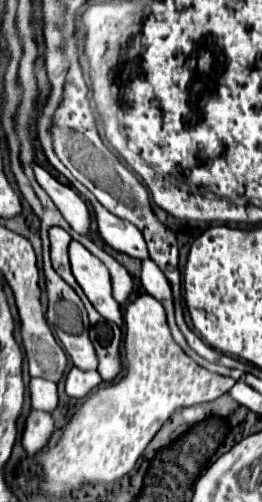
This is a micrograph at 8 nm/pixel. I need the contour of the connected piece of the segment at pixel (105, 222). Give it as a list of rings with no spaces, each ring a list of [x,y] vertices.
[[[88,200],[88,202],[96,210],[98,232],[106,244],[110,244],[114,250],[124,252],[132,258],[140,258],[140,260],[148,258],[148,248],[146,248],[144,236],[134,224],[120,220],[118,216],[112,216],[104,206],[100,206],[98,200]]]

